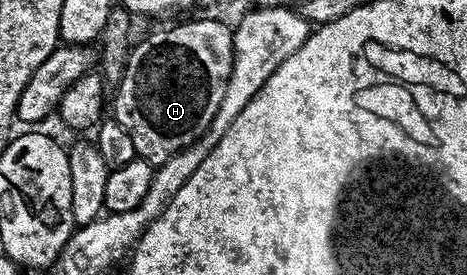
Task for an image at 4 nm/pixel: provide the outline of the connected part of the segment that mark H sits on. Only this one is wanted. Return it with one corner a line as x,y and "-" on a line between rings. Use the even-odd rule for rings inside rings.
190,19
187,23
154,31
147,39
138,39
131,46
123,80
112,95
112,118
120,121
128,137
132,137
139,159
146,159
151,165
166,163
168,157
192,145
192,141
212,125
212,117
216,117
216,109
220,109
224,98
224,89
228,89
233,60
234,28
218,19

